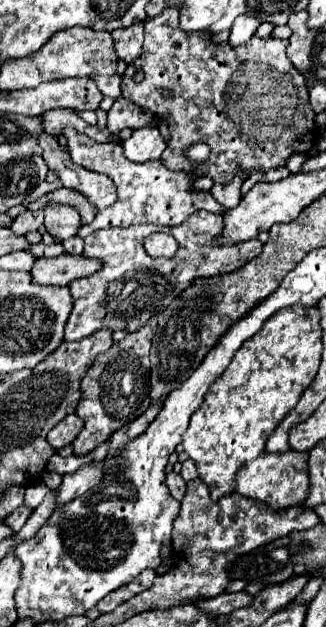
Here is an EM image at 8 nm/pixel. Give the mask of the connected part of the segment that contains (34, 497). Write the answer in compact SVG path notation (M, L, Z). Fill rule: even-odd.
M34 483L34 485L30 485L28 489L26 489L26 505L30 505L32 509L36 509L40 503L42 503L42 499L44 499L44 495L48 493L50 489L44 485L44 483Z

